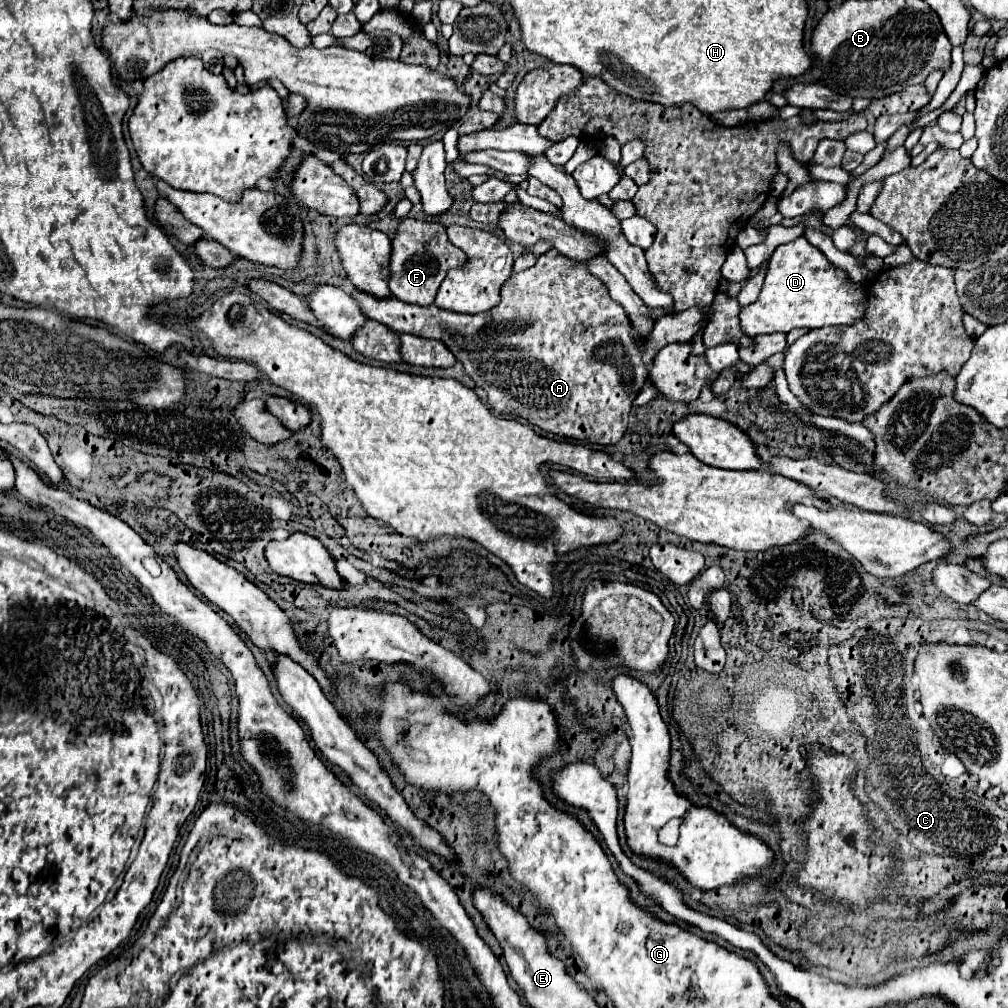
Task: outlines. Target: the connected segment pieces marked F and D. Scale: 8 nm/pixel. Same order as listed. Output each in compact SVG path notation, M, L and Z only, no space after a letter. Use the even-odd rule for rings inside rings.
M402 218L394 238L390 254L390 292L402 302L430 306L434 302L440 282L450 268L464 266L464 252L448 242L446 228L440 222L422 222L414 218Z
M804 236L780 244L768 264L766 280L756 302L742 306L740 328L748 336L790 332L792 328L824 328L834 324L852 324L862 318L866 308L866 294L860 284L852 282L850 276L832 266L828 258L812 246Z

